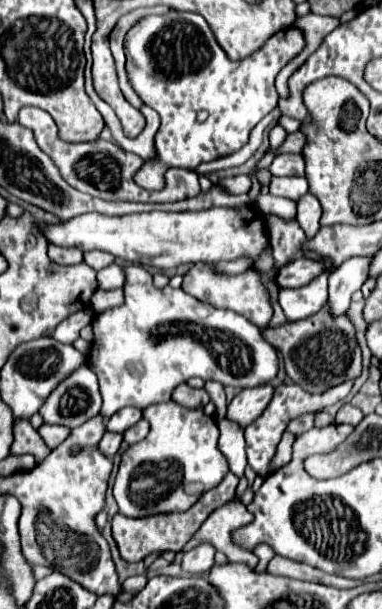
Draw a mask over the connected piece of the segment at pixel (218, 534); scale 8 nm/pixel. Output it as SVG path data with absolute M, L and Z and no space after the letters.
M231 499L227 505L217 507L209 515L207 523L203 523L201 529L183 547L183 553L191 551L191 547L197 547L201 543L209 543L217 551L225 553L229 561L241 561L241 563L247 563L251 569L255 569L259 559L251 551L243 551L241 547L235 547L231 538L233 529L247 525L251 519L253 519L253 515L247 511L247 507L241 501Z

